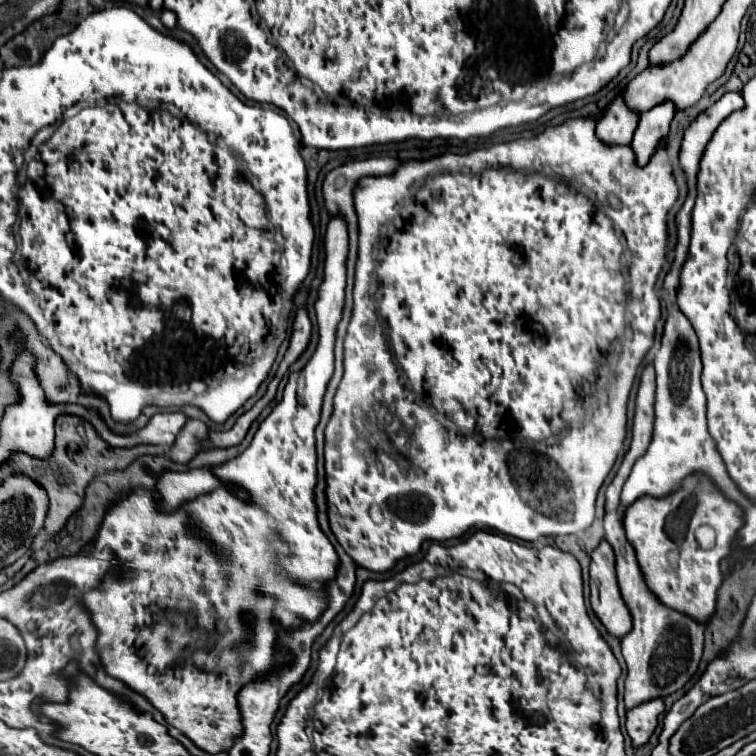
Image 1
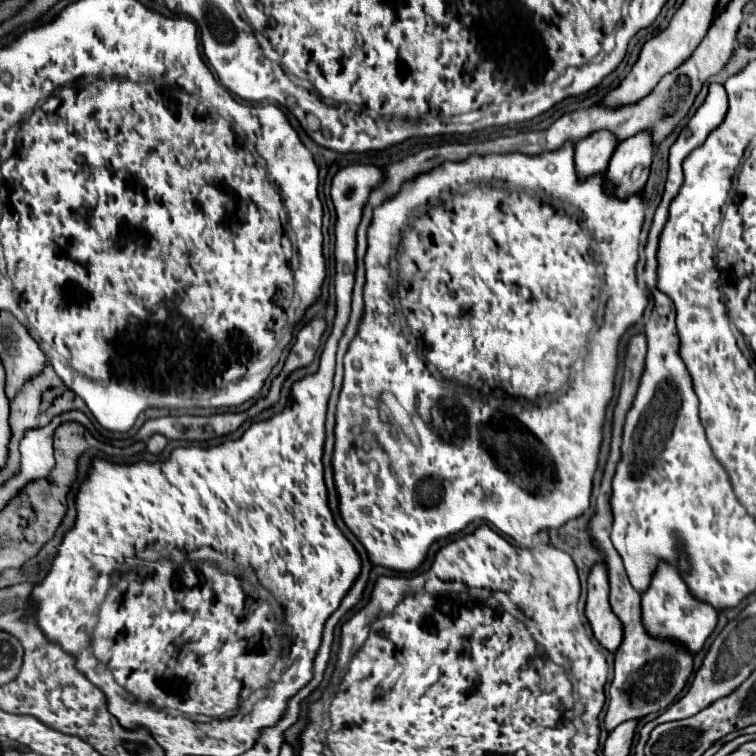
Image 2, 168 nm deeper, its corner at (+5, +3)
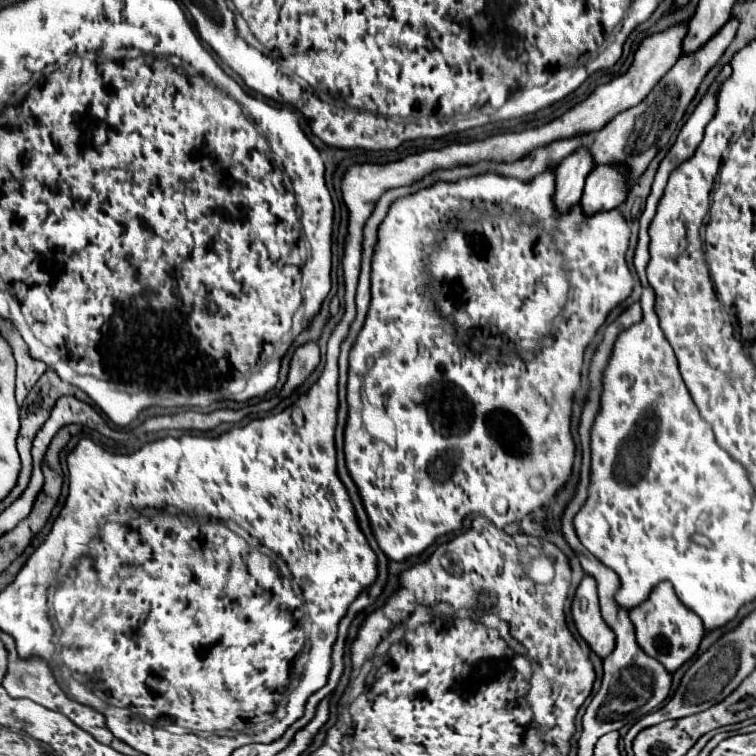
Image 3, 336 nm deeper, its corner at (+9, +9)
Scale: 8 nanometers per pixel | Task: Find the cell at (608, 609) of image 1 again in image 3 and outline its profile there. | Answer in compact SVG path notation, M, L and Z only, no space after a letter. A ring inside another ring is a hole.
M584 577L574 601L572 601L572 619L580 633L580 637L590 645L590 649L598 657L608 657L614 649L614 637L604 619L600 617L598 597L596 597L596 581L592 577Z

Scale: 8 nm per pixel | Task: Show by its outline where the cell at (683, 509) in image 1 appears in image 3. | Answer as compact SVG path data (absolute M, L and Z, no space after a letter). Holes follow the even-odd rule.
M668 581L660 583L642 605L630 611L630 621L634 623L636 629L638 647L648 657L660 661L668 673L674 673L678 667L682 667L698 651L698 645L704 637L700 617L696 617L696 613L680 605L680 599L676 597Z

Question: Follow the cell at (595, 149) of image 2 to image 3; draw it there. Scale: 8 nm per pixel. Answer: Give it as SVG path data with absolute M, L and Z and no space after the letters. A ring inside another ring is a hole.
M584 149L568 157L556 167L556 191L554 191L554 209L564 215L568 213L582 197L582 187L586 175L592 171L592 159Z

